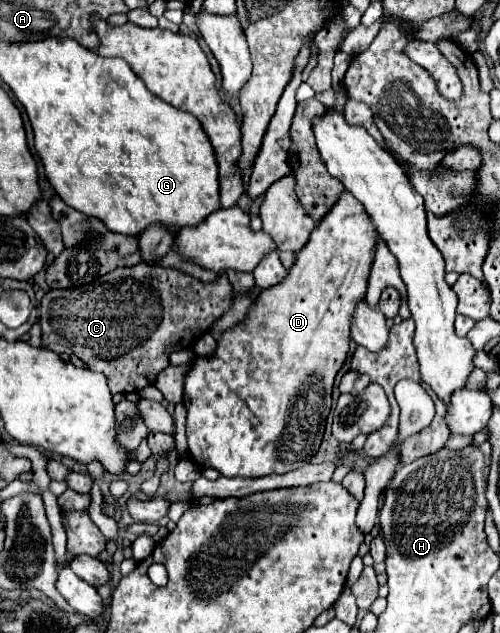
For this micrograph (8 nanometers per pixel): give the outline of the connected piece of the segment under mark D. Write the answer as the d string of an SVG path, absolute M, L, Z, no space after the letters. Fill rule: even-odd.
M347 192L341 194L339 202L331 208L331 212L321 220L321 224L313 230L309 242L299 250L297 254L297 260L289 272L289 276L269 288L269 290L263 290L255 302L255 308L251 308L249 316L245 318L243 324L227 330L223 334L223 338L219 340L217 344L217 352L213 358L203 358L199 356L193 364L193 368L189 370L187 378L185 378L185 394L183 394L183 406L187 408L187 442L189 442L189 456L191 460L199 466L199 468L215 468L221 476L229 476L229 478L235 478L235 476L243 476L243 478L263 478L263 476L269 476L269 474L283 474L283 472L289 472L289 470L295 470L299 468L301 464L307 464L311 462L311 458L317 454L319 446L321 446L321 440L323 440L323 432L325 432L325 418L331 410L331 388L333 388L333 380L335 380L335 374L337 370L341 368L347 352L349 352L349 320L351 320L351 314L353 314L353 308L355 304L365 296L365 290L367 290L367 276L369 276L369 270L371 270L371 262L373 262L373 248L375 248L375 238L377 238L377 232L375 232L375 226L371 224L369 216L365 214L363 210L363 204L353 198L353 196L347 196ZM307 388L315 388L315 394L317 396L305 396L307 394ZM241 404L247 406L249 412L241 412Z

